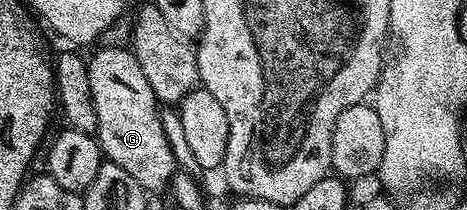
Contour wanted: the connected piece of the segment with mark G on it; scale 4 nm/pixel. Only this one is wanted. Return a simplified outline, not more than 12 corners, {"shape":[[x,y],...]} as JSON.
{"shape":[[130,47],[87,60],[97,139],[148,193],[177,171]]}

